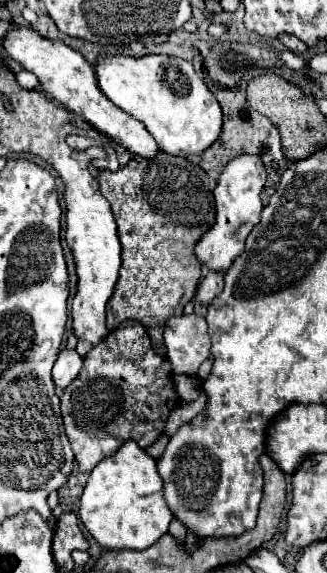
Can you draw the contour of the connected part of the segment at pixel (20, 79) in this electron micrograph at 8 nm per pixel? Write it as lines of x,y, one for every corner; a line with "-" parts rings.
25,69
17,73
17,83
19,83
19,87
25,87
25,89
35,89
39,85
37,77

